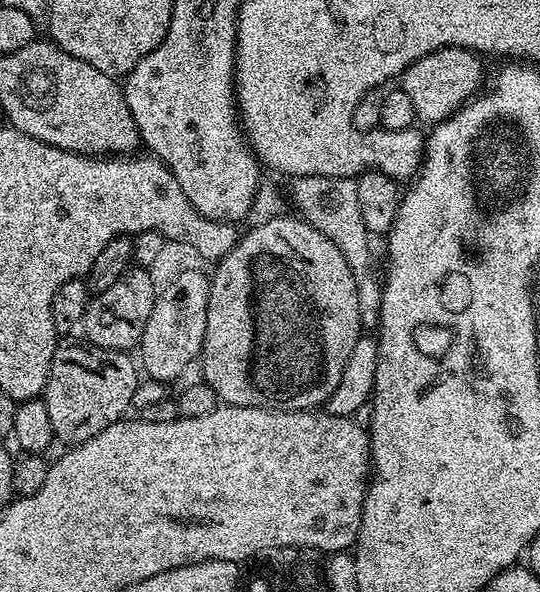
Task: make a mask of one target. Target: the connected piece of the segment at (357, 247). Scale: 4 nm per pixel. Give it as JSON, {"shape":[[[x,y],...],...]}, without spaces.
{"shape":[[[304,176],[294,178],[291,181],[290,192],[288,196],[291,205],[296,206],[295,210],[303,221],[312,224],[318,231],[323,232],[342,252],[344,252],[344,260],[352,271],[352,276],[356,282],[357,303],[359,305],[360,320],[363,331],[372,332],[378,327],[380,308],[382,307],[382,285],[371,268],[370,260],[372,258],[370,250],[370,241],[372,236],[364,224],[364,218],[360,213],[360,203],[357,201],[356,180],[350,176],[330,177],[330,176]]]}

